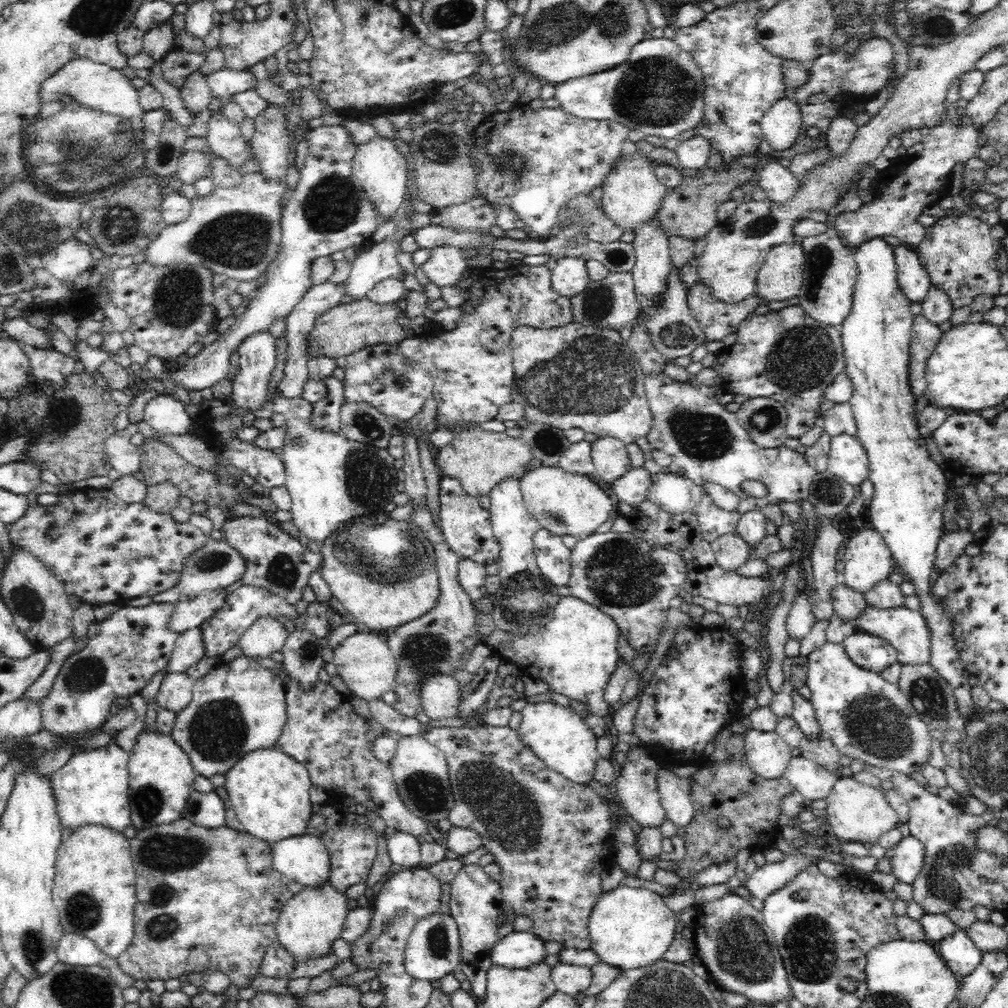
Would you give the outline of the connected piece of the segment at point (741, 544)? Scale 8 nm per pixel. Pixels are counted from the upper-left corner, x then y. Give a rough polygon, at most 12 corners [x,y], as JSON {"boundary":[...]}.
{"boundary":[[737,533],[711,542],[716,562],[735,571],[748,560],[750,545]]}

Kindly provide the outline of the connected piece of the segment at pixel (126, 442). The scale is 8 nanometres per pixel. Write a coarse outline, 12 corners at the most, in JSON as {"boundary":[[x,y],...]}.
{"boundary":[[130,423],[106,438],[110,464],[123,476],[141,471],[140,453],[130,443]]}

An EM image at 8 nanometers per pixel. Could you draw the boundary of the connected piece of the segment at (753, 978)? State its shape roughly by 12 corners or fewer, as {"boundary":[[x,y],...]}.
{"boundary":[[731,890],[693,906],[711,982],[772,1005],[791,999],[761,910]]}

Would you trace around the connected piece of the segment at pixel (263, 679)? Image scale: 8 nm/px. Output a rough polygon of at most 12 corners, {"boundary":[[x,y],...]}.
{"boundary":[[241,655],[195,680],[172,741],[197,775],[275,747],[282,673]]}

